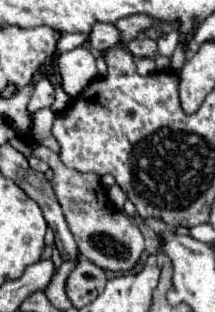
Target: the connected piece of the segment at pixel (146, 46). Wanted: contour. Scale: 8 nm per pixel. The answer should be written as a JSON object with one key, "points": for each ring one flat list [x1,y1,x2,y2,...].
{"points":[[136,38,136,40,130,40,126,44,126,48,132,52,134,58,154,58,156,56,156,50,158,50,156,40,152,40,152,38,142,38,142,40]]}

